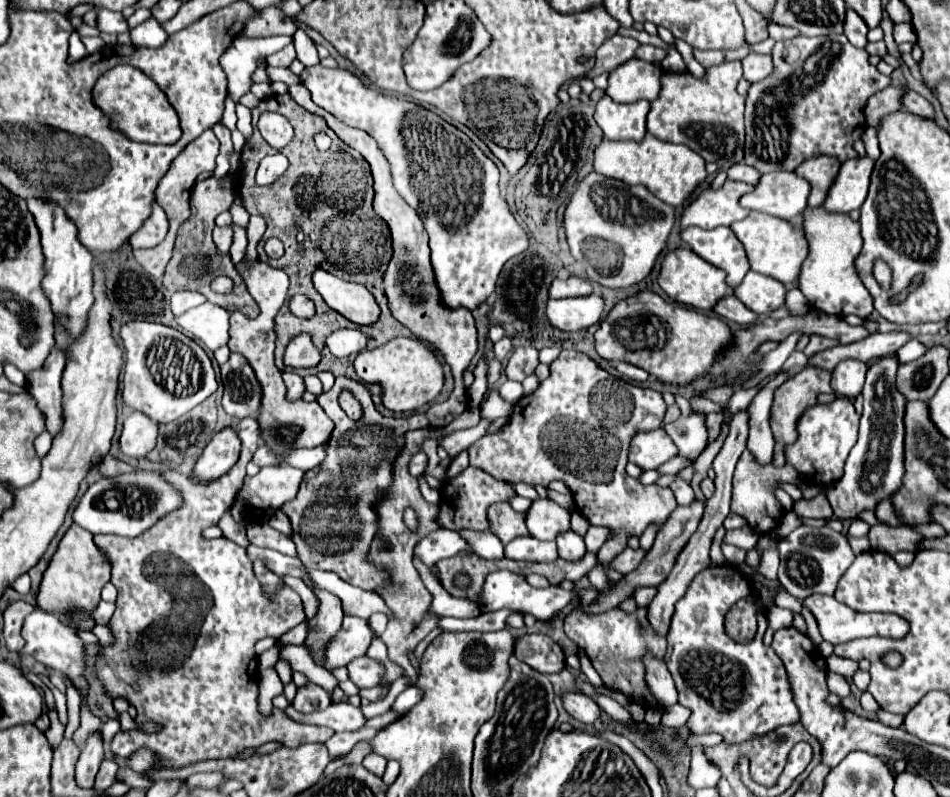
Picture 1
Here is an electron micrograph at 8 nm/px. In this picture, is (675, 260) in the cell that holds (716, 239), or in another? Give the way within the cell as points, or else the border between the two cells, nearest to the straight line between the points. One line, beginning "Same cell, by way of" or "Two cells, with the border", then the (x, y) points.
Two cells, with the border (683, 245), (687, 245), (704, 261), (711, 263), (718, 269), (723, 269), (726, 272), (725, 278), (728, 285), (731, 288), (735, 288)

